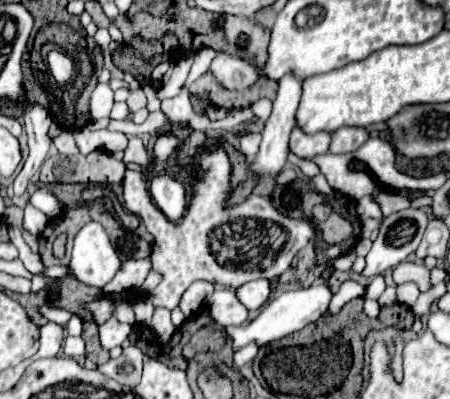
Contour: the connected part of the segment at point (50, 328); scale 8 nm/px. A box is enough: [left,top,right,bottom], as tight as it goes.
[34,322,65,360]

